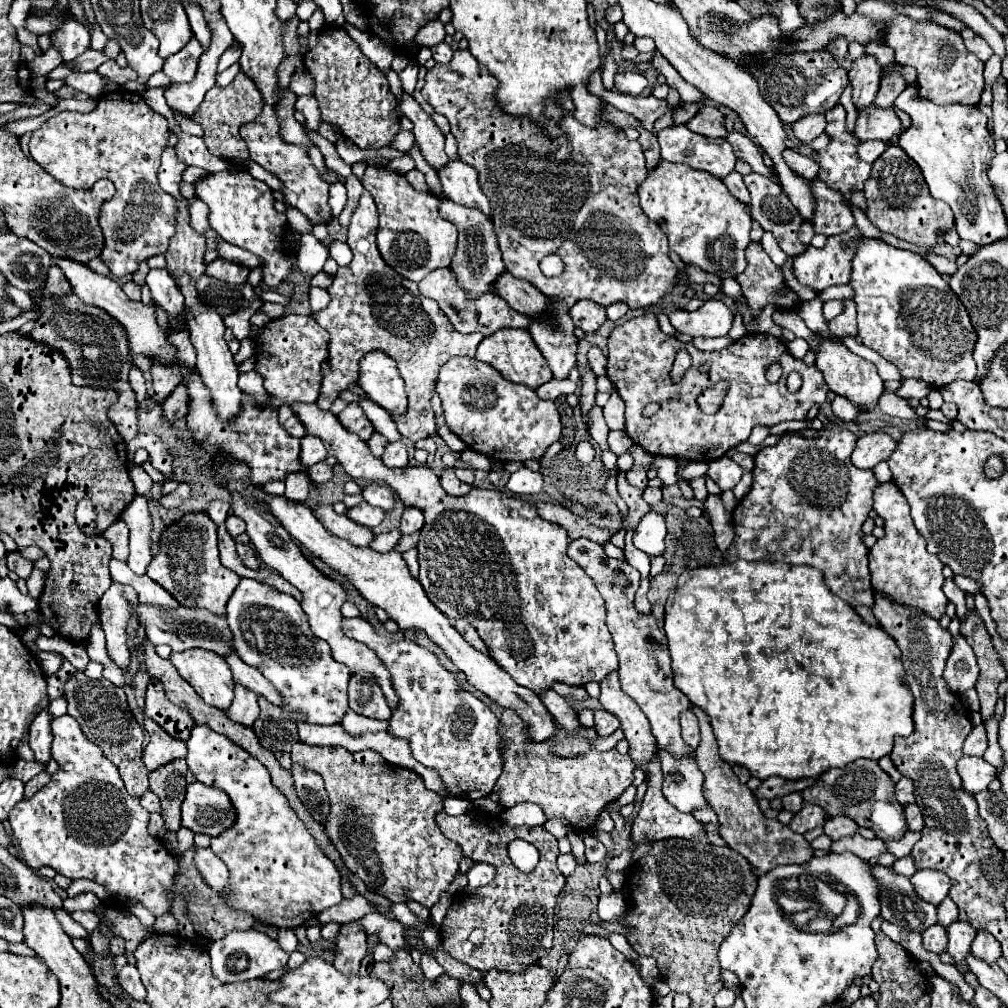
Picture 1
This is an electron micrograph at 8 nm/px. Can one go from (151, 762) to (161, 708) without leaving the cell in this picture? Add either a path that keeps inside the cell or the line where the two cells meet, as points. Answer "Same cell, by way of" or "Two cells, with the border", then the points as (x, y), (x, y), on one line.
Two cells, with the border (146, 717), (155, 720), (155, 722), (157, 722), (159, 726), (162, 726), (171, 736), (174, 736), (179, 740), (186, 741)

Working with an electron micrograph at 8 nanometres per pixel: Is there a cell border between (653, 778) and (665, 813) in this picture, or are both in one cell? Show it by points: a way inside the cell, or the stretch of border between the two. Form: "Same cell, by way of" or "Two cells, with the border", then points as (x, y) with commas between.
Same cell, by way of (656, 796)

